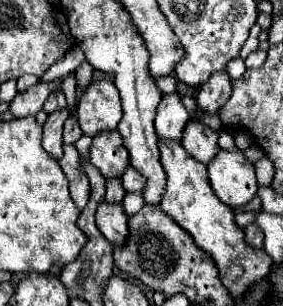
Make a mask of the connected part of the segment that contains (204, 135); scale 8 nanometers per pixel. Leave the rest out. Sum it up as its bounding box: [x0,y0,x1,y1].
[181,119,219,163]

